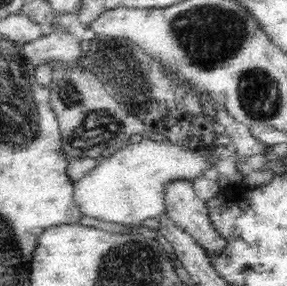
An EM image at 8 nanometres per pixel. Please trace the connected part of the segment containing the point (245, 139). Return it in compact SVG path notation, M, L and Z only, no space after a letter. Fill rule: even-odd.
M214 104L216 111L215 121L225 127L225 133L231 139L233 146L241 157L250 157L254 155L266 156L268 145L260 143L256 137L250 134L250 129L246 124L238 123L225 112L225 109Z

